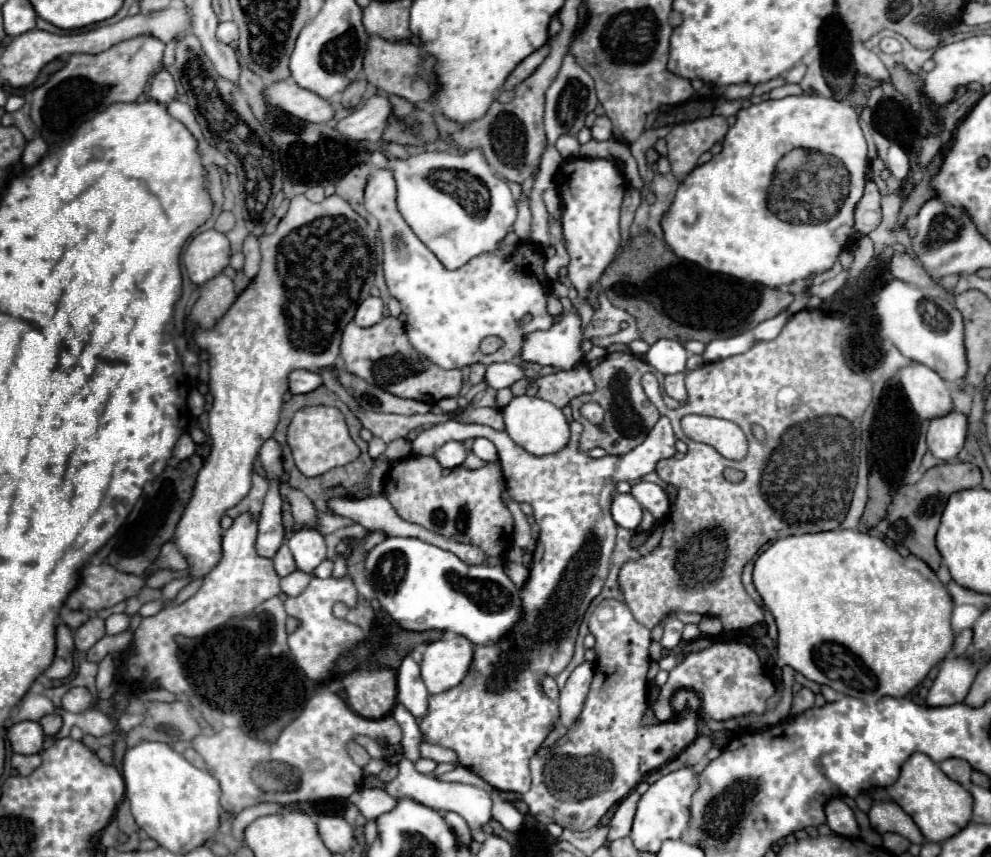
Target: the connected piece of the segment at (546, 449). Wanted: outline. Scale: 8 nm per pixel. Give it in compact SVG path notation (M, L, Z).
M526 394L514 396L508 402L508 406L502 408L502 416L504 416L506 432L510 434L510 438L534 456L558 452L566 446L566 442L570 438L570 428L568 428L568 422L566 422L562 410L538 396L526 396Z

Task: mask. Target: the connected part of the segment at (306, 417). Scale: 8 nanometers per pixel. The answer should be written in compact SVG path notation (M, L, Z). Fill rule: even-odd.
M306 406L300 408L288 428L288 444L292 448L292 456L296 462L296 468L304 476L320 476L332 468L344 466L358 458L360 450L354 444L354 440L348 434L346 420L338 408L330 406Z

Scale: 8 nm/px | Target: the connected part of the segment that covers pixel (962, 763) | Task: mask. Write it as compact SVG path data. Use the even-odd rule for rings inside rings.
M950 758L950 760L944 760L944 762L940 764L940 768L942 768L942 772L944 772L948 778L956 780L956 782L962 784L964 788L970 786L970 772L972 772L972 768L970 768L970 764L968 764L966 760Z

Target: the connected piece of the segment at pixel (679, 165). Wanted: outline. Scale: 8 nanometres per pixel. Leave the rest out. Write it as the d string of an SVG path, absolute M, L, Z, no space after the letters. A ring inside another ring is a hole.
M708 116L694 122L684 122L672 128L666 136L668 160L678 180L696 166L698 158L708 152L716 142L722 142L728 134L728 122L724 116Z

